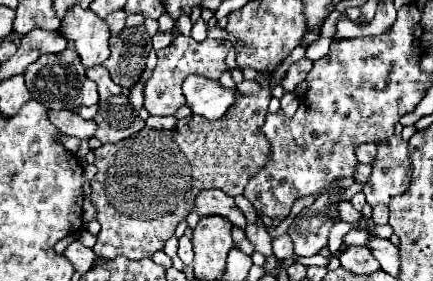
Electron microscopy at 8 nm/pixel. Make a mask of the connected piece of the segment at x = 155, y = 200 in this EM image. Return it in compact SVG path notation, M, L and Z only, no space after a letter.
M267 72L267 76L263 76L263 78L257 78L259 84L261 84L261 92L257 92L257 94L239 94L239 100L237 100L237 102L227 110L227 114L221 116L219 120L213 120L213 122L211 122L211 120L207 120L207 118L203 118L203 116L193 114L193 116L189 116L189 118L179 120L175 130L151 130L151 128L143 128L143 130L141 130L137 136L133 136L133 138L121 140L121 142L117 142L117 144L103 144L103 146L99 146L97 150L93 150L97 174L95 174L93 180L91 180L91 188L93 188L93 192L91 192L91 202L93 202L95 208L97 208L97 216L95 216L95 218L97 218L97 222L101 224L101 232L97 234L97 244L93 246L93 252L95 252L97 258L101 258L101 260L105 260L105 262L107 262L107 260L113 260L113 258L117 258L117 256L125 256L125 258L129 258L129 260L151 258L157 250L163 250L165 242L173 236L177 224L191 214L191 210L195 208L195 200L197 200L197 196L199 196L201 190L205 190L205 188L219 188L219 190L223 190L227 196L239 196L239 194L243 194L243 188L247 186L247 182L249 182L261 168L265 168L265 166L271 162L271 144L265 140L265 136L263 136L263 132L261 132L261 126L263 126L265 116L267 116L267 106L269 106L269 100L271 100L269 74L271 74L271 72Z

